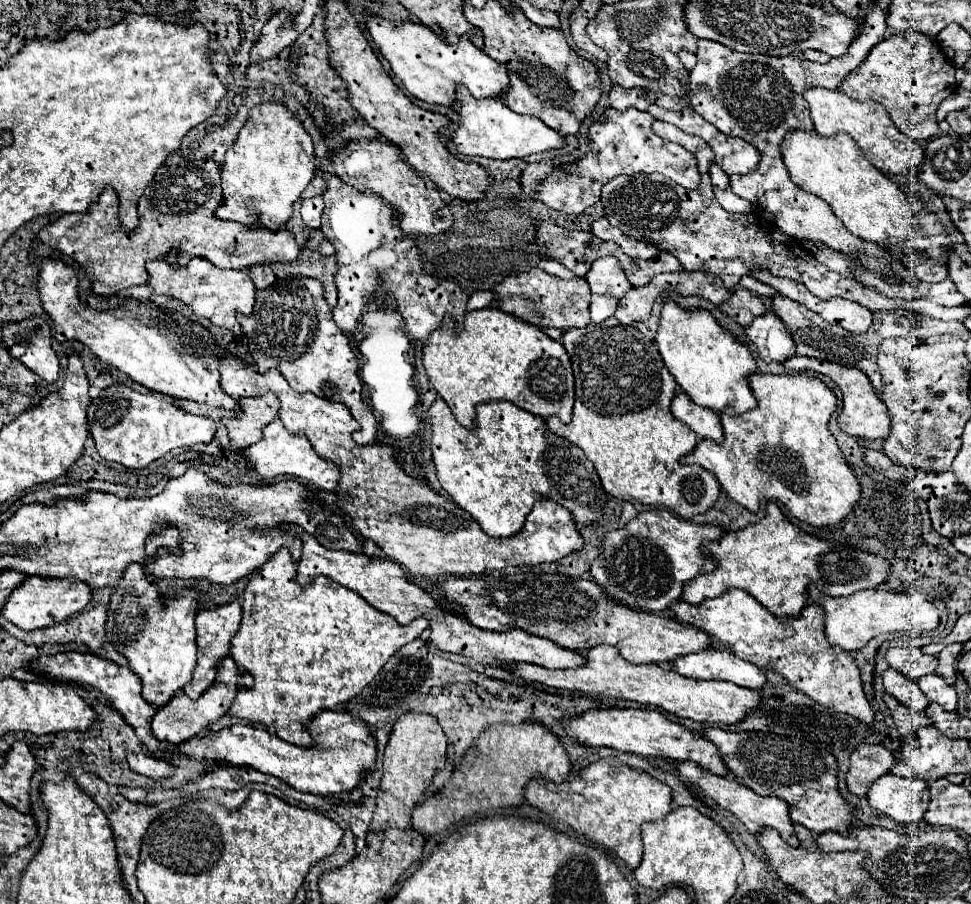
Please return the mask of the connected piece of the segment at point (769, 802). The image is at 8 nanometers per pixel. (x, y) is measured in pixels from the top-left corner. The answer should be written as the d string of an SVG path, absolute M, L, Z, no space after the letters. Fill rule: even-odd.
M676 762L676 770L690 780L690 784L698 786L708 798L712 798L718 806L722 806L724 810L732 812L752 834L756 834L762 826L770 826L770 828L776 828L780 832L780 836L792 844L792 846L798 846L798 840L796 840L796 834L794 834L794 828L792 828L792 820L788 816L788 804L780 798L774 798L774 796L758 796L756 792L752 792L750 788L738 784L736 780L732 778L726 778L726 776L716 776L716 774L706 774L702 768L698 768L694 762Z

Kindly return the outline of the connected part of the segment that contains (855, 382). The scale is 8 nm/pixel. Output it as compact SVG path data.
M792 356L784 362L784 368L790 372L816 372L822 376L828 376L844 394L844 432L850 436L856 436L860 440L878 440L878 438L886 438L890 434L890 414L886 410L886 404L880 400L880 396L874 392L872 382L864 376L864 372L860 372L858 368L848 368L848 366L840 366L834 362L822 362L816 358L804 358L804 356Z

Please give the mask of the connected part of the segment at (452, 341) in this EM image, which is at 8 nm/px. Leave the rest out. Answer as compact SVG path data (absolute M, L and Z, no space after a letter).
M494 308L468 312L464 320L464 330L458 334L455 330L454 318L448 314L442 326L434 330L430 340L424 344L422 362L438 396L444 398L444 402L450 406L456 420L464 428L474 428L476 406L492 400L508 400L518 408L528 410L534 416L540 418L558 416L564 424L570 424L572 406L574 406L574 372L566 348L560 342L548 338L540 328L536 330L532 324L520 322L514 316L504 316L504 312L498 312Z

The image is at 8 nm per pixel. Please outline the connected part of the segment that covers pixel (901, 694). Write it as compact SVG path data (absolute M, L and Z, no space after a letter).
M888 668L882 674L882 684L890 696L894 696L898 702L902 702L906 708L914 712L922 712L928 706L926 696L922 696L918 682L910 680L908 676L902 676L900 672Z

